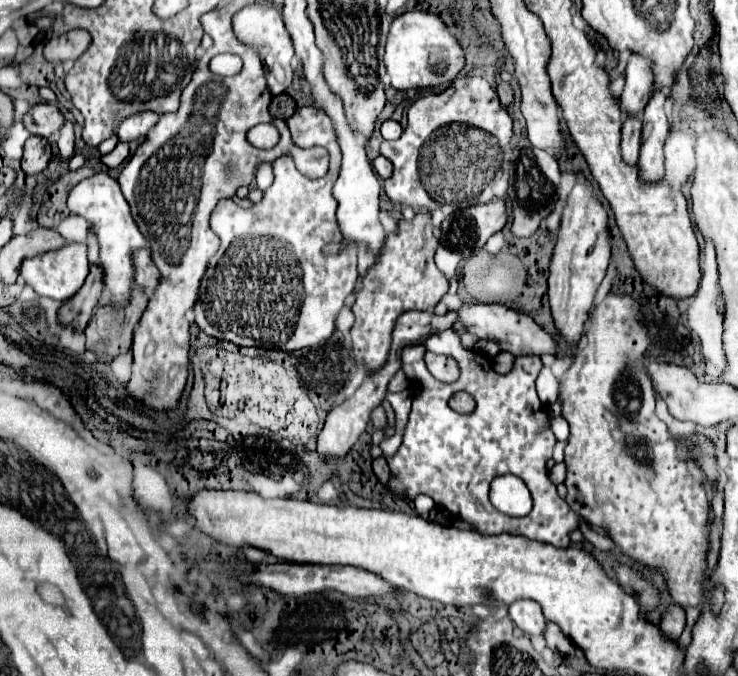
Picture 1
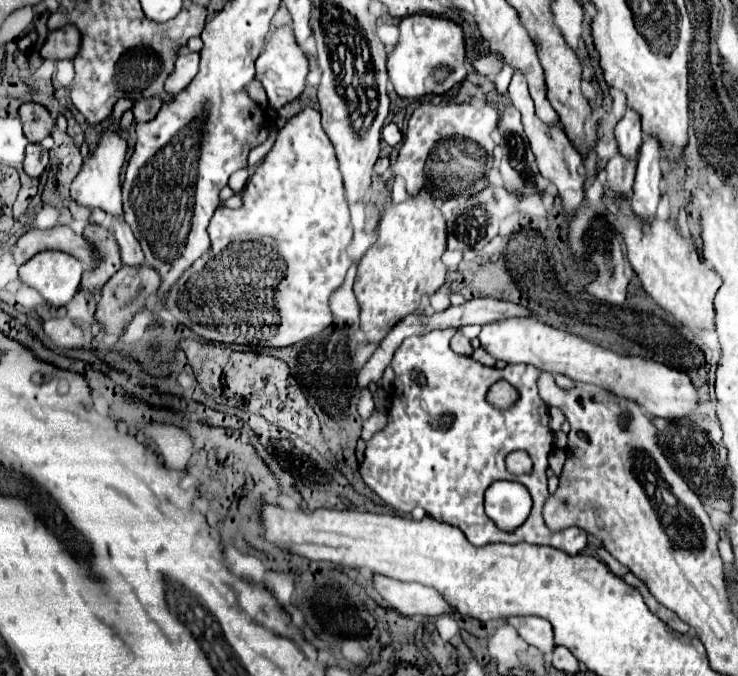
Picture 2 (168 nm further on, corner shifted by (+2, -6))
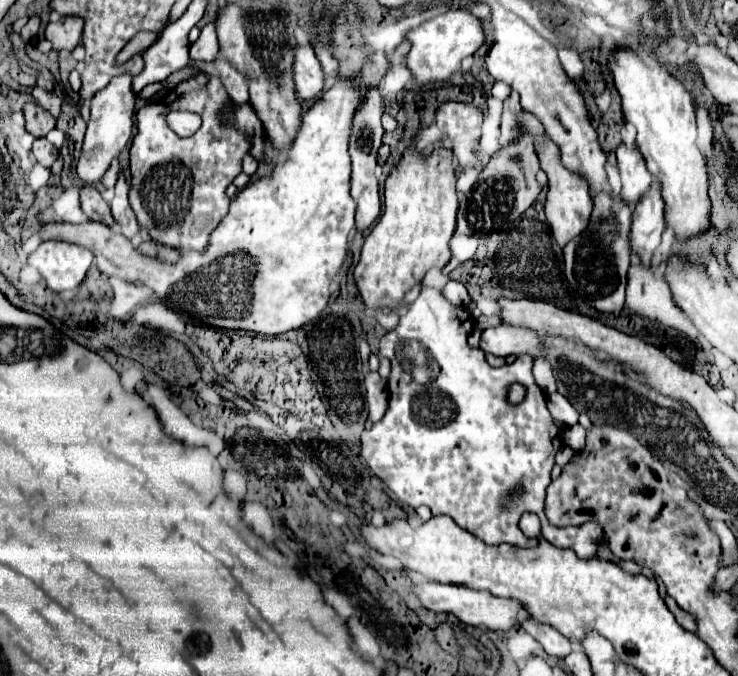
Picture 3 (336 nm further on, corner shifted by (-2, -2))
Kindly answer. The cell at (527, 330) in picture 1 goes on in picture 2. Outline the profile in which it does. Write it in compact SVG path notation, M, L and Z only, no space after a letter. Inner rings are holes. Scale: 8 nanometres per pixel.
M508 318L492 324L484 324L480 332L480 342L486 352L504 360L506 364L532 364L544 372L558 372L576 382L586 382L610 390L628 400L636 400L646 412L662 418L684 418L698 406L698 396L690 378L684 372L672 370L656 360L646 360L638 356L618 356L612 350L590 344L580 336L556 330L536 318Z

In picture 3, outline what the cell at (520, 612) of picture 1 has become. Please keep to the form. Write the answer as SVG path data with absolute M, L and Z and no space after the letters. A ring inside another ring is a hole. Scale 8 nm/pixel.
M526 618L522 622L522 628L530 636L534 636L550 656L562 658L562 656L568 656L568 652L572 650L570 640L560 636L560 632L556 628L552 628L552 626L548 626L548 624L542 624L542 622L536 622L532 618Z

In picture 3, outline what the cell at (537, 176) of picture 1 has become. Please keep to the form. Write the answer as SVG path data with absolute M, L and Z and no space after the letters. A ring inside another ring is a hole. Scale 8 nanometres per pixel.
M512 92L504 100L504 110L502 110L502 136L500 136L500 146L508 146L516 142L518 138L524 136L524 126L520 122L522 106L520 106L520 96L518 92Z

